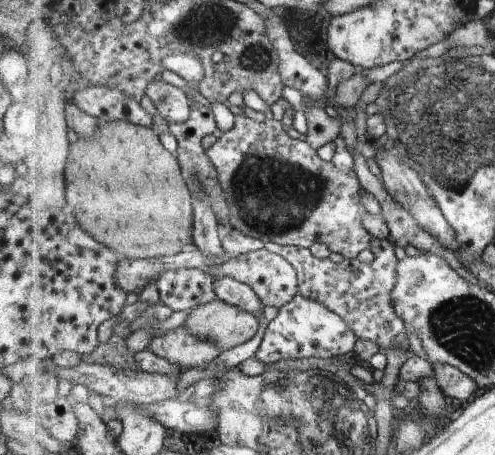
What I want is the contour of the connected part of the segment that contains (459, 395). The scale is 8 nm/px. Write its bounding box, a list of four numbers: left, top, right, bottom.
[434,363,477,400]

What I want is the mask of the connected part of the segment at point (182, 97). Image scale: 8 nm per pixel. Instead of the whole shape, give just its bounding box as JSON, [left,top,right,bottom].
[146,80,192,123]

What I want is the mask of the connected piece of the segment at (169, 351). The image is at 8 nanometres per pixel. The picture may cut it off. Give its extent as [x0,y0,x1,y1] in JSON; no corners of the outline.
[148,326,221,372]

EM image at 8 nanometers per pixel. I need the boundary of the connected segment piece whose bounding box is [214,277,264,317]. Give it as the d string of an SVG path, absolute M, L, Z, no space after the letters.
M222 277L216 278L214 287L219 299L254 314L256 317L261 314L263 301L248 284L233 277Z

